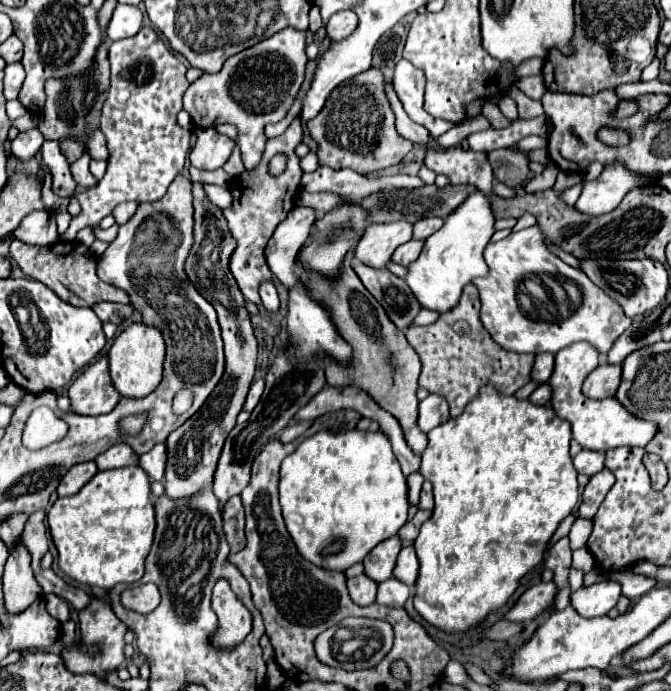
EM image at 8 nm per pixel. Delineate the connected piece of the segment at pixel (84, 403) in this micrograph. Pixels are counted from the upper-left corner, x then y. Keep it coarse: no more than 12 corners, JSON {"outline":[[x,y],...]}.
{"outline":[[101,356],[71,384],[73,412],[97,416],[119,392]]}

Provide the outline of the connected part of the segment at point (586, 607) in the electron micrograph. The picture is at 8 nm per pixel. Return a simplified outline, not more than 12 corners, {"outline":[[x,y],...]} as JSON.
{"outline":[[615,580],[581,586],[571,606],[585,618],[607,616],[621,596]]}

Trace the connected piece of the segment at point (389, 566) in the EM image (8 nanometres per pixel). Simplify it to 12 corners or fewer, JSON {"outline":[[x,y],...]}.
{"outline":[[399,536],[383,540],[363,560],[365,574],[375,582],[391,578]]}

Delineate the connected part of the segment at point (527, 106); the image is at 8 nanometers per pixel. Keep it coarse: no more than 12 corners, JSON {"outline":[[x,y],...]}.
{"outline":[[517,86],[509,94],[519,108],[521,118],[537,118],[543,104],[531,100]]}

